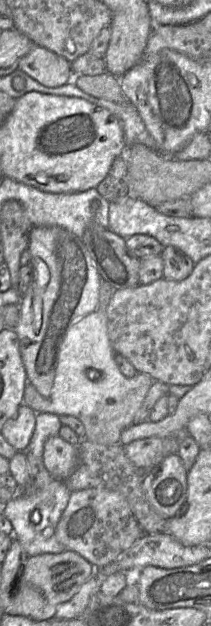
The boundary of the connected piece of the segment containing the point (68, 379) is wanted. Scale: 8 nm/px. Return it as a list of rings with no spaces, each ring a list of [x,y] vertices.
[[[105,281],[99,287],[98,308],[84,316],[67,331],[58,356],[55,379],[51,394],[44,397],[30,382],[26,383],[23,404],[36,413],[47,412],[56,415],[71,415],[78,418],[85,428],[85,439],[101,445],[120,444],[122,432],[133,424],[134,416],[141,407],[148,390],[154,380],[145,373],[137,373],[133,377],[125,377],[119,370],[107,330],[106,308],[115,289]]]

